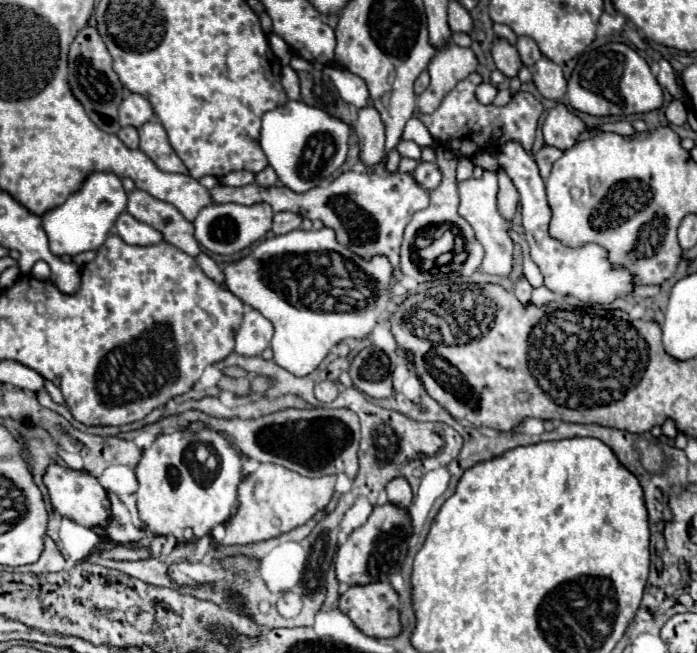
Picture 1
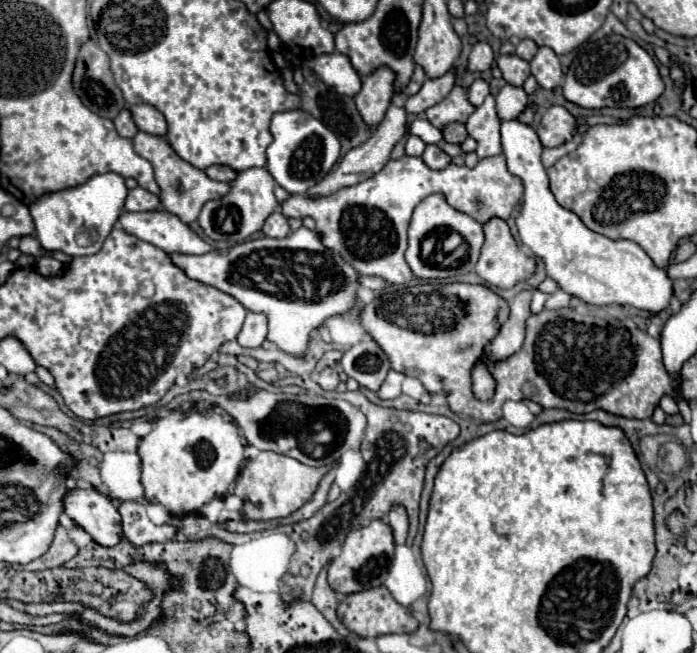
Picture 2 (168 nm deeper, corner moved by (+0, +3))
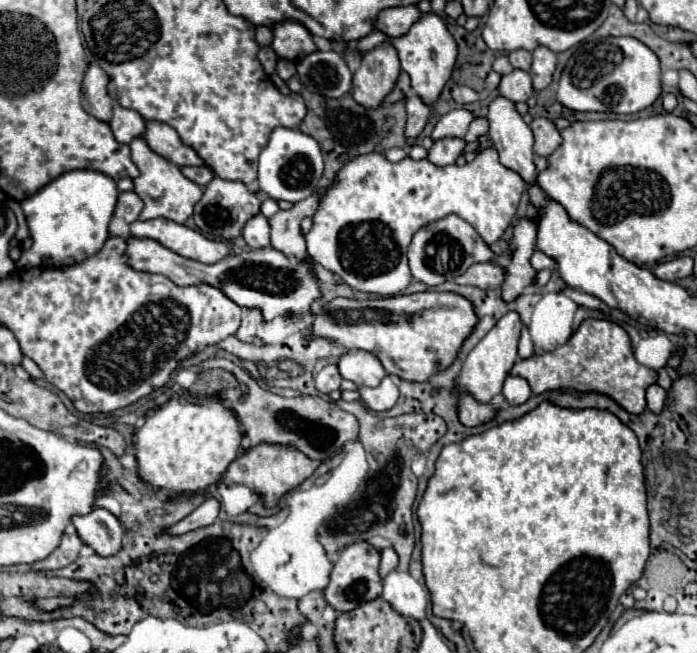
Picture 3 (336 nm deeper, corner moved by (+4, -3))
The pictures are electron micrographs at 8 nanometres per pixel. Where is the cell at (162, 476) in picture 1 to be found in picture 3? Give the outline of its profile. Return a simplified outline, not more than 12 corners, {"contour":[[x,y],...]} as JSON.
{"contour":[[218,399],[146,417],[142,481],[170,497],[222,479],[242,431]]}

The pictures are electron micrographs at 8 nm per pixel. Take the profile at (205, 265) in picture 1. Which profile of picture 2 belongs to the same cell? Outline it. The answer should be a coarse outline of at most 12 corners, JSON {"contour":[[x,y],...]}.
{"contour":[[168,211],[122,213],[120,225],[166,253],[212,251]]}

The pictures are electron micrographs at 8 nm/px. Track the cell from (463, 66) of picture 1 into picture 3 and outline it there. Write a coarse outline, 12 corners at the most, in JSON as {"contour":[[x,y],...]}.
{"contour":[[418,95],[406,99],[406,137],[412,145],[432,107]]}

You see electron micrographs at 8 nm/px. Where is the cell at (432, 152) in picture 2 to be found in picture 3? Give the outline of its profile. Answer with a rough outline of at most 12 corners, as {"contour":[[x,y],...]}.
{"contour":[[438,139],[428,149],[428,161],[438,167],[452,165],[466,143]]}

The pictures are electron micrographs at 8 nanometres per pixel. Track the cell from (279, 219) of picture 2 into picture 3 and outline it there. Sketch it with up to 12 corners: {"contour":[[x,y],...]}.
{"contour":[[264,215],[250,219],[242,237],[250,249],[270,245],[270,223]]}

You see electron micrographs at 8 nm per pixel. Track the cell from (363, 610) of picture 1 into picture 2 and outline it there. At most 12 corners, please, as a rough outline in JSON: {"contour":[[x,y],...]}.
{"contour":[[384,585],[348,595],[338,617],[360,637],[412,633],[418,621]]}

